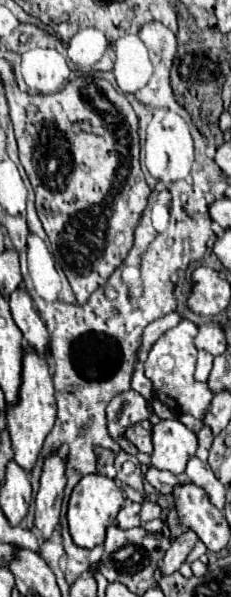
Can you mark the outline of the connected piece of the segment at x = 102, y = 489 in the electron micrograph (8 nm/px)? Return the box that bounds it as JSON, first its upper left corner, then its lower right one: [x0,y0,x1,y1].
[67,474,125,548]

